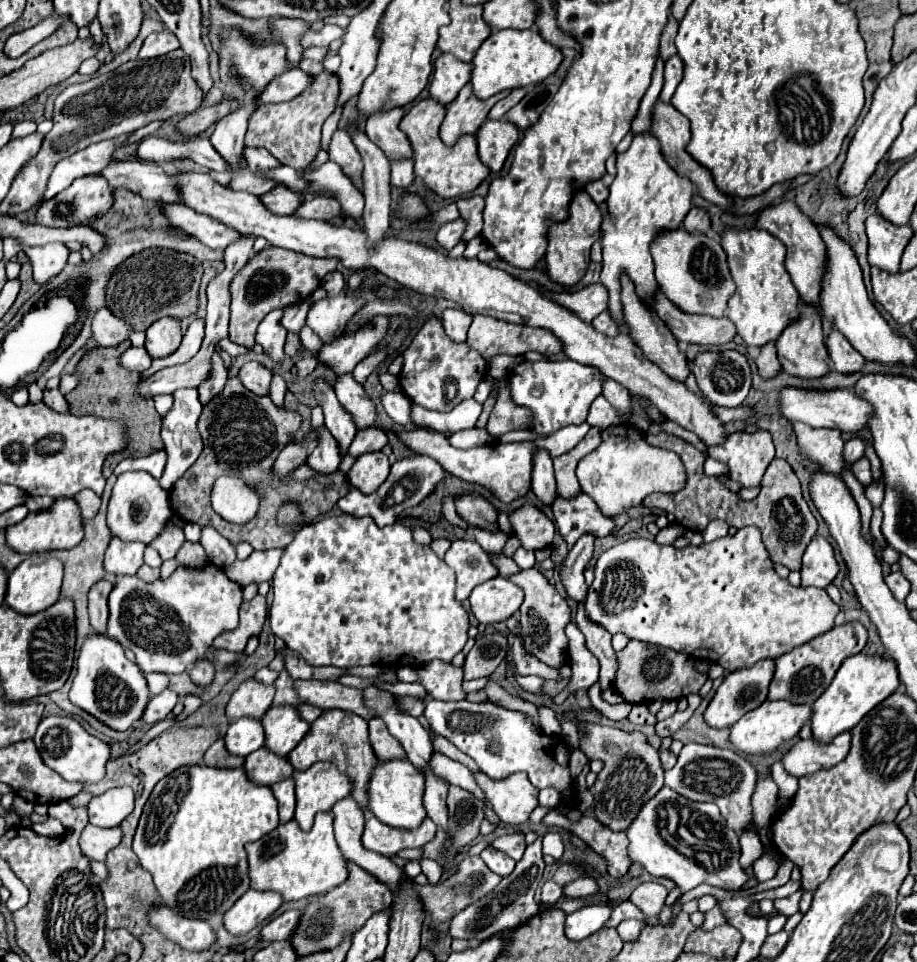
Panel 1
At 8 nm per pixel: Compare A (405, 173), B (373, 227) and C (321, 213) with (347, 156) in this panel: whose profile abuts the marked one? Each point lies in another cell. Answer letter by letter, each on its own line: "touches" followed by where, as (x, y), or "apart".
A: apart
B: touches (359, 155)
C: apart

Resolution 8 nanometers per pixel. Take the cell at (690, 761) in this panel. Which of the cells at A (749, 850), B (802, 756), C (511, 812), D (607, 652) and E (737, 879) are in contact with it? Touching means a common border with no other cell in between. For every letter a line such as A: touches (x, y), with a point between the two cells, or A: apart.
A: touches (746, 830)
B: apart
C: apart
D: apart
E: touches (704, 801)

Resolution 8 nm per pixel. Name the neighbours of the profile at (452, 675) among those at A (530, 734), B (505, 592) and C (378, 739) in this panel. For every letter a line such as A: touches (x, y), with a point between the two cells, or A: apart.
A: touches (447, 700)
B: apart
C: apart

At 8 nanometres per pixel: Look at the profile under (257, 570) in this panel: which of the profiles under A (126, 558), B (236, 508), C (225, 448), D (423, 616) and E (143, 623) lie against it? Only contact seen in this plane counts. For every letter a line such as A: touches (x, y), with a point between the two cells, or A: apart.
A: apart
B: apart
C: touches (269, 548)
D: touches (278, 565)
E: touches (231, 579)

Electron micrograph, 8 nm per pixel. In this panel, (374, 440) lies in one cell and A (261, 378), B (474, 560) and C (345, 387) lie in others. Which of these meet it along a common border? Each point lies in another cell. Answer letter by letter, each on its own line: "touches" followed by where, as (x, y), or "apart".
A: apart
B: apart
C: touches (366, 427)

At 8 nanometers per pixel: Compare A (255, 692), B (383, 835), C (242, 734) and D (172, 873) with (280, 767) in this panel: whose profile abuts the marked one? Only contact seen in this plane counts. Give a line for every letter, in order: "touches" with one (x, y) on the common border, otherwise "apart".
A: apart
B: apart
C: touches (253, 751)
D: touches (251, 780)

